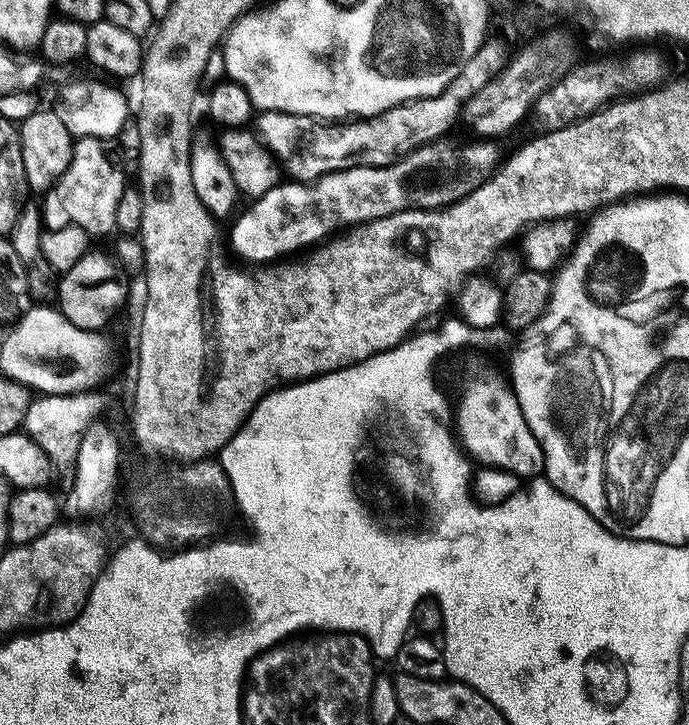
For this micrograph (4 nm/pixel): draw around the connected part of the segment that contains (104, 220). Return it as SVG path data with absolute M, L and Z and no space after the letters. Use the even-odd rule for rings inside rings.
M79 137L72 145L72 161L66 170L66 174L62 174L62 178L58 178L58 182L43 197L42 203L42 220L48 228L61 228L67 224L78 226L82 230L86 230L89 237L104 236L107 232L110 234L116 232L116 223L114 222L114 213L118 211L118 201L121 200L122 194L126 187L124 181L124 172L108 157L105 141L98 138Z

